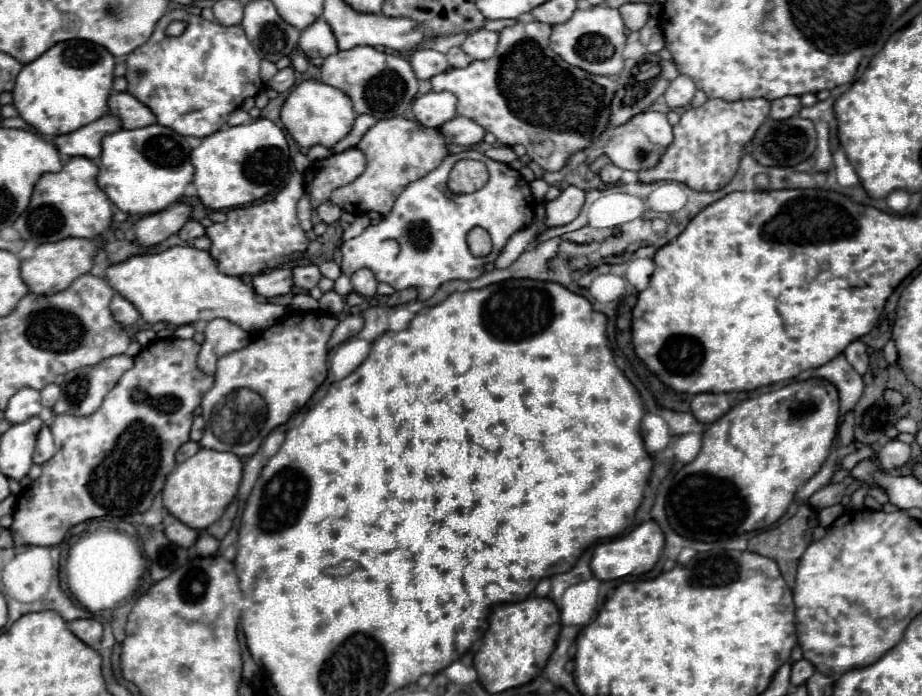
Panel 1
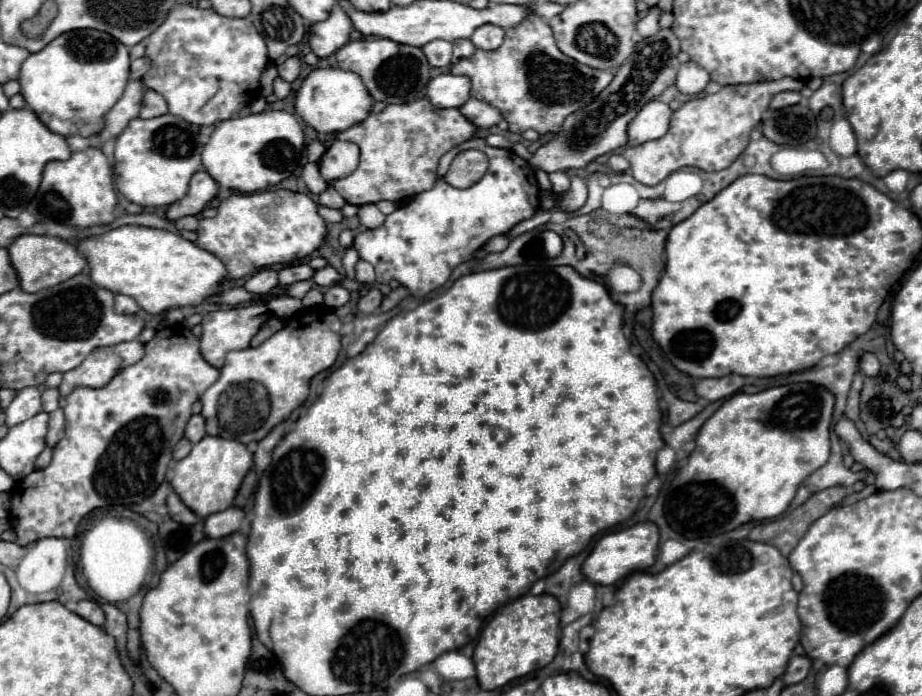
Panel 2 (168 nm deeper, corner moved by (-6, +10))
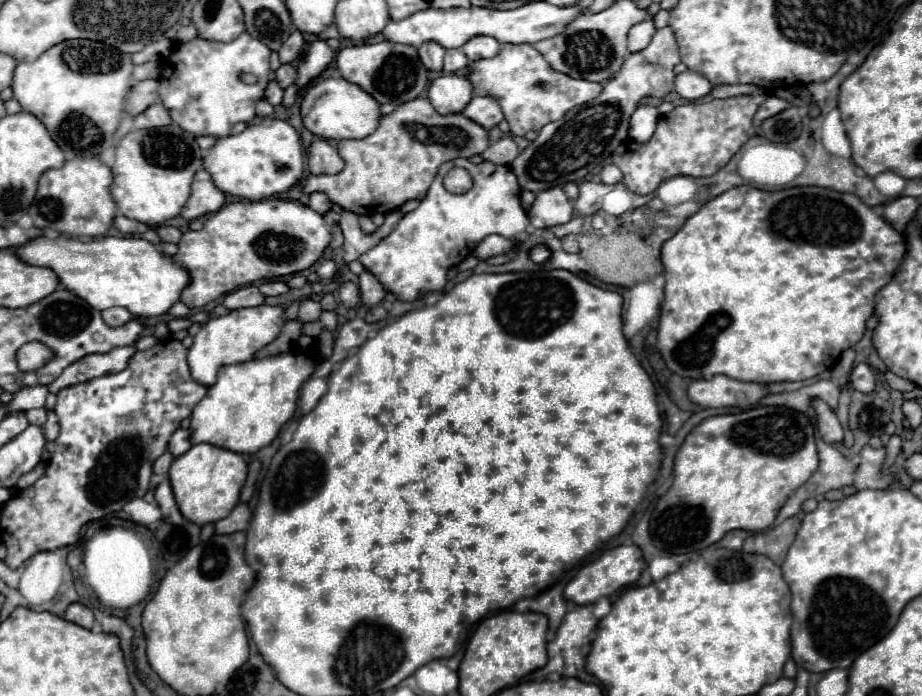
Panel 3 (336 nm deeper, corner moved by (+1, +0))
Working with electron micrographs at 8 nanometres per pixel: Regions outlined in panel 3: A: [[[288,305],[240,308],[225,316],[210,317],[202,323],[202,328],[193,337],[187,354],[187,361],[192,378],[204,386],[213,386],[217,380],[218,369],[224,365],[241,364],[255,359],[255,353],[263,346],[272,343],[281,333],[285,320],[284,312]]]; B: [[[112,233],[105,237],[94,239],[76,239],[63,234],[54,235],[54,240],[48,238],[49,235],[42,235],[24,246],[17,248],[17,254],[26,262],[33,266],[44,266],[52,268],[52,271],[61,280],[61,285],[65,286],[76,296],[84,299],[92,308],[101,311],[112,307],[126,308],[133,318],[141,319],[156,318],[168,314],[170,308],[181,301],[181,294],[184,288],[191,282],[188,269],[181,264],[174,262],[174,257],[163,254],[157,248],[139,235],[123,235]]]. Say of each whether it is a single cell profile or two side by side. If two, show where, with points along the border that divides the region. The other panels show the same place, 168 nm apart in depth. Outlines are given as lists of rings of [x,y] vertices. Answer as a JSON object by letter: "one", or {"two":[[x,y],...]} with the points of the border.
{"A":"one","B":"one"}

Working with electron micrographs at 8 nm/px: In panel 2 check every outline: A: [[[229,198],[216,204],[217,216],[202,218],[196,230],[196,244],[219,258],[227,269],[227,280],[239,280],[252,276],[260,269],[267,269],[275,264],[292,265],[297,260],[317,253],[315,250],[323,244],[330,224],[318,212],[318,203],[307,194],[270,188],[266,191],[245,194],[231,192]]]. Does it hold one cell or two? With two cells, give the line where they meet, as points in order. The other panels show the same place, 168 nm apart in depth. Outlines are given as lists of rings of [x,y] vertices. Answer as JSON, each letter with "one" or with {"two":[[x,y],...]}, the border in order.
{"A":"one"}

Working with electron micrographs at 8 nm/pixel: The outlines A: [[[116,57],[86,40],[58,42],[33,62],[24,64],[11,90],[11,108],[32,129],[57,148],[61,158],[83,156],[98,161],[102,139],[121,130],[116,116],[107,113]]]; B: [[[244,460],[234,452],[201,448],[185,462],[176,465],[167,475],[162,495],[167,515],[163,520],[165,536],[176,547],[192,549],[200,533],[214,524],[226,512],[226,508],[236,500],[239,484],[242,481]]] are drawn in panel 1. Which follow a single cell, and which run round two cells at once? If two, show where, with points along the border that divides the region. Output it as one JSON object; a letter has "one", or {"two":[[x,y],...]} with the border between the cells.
{"A":{"two":[[106,111],[100,117],[81,125],[77,129],[58,133],[47,138]]},"B":{"two":[[167,513],[174,515],[183,523],[200,532]]}}

